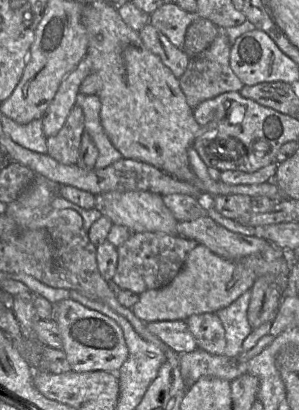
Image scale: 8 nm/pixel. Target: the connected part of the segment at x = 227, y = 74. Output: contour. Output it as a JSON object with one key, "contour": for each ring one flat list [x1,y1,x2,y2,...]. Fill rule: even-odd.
{"contour":[[219,28,212,44,203,52,189,59,183,75,178,78,179,86,186,98,187,104,194,109,201,102,217,97,225,92,239,92,244,84,230,67,231,43,225,33,226,28]]}

